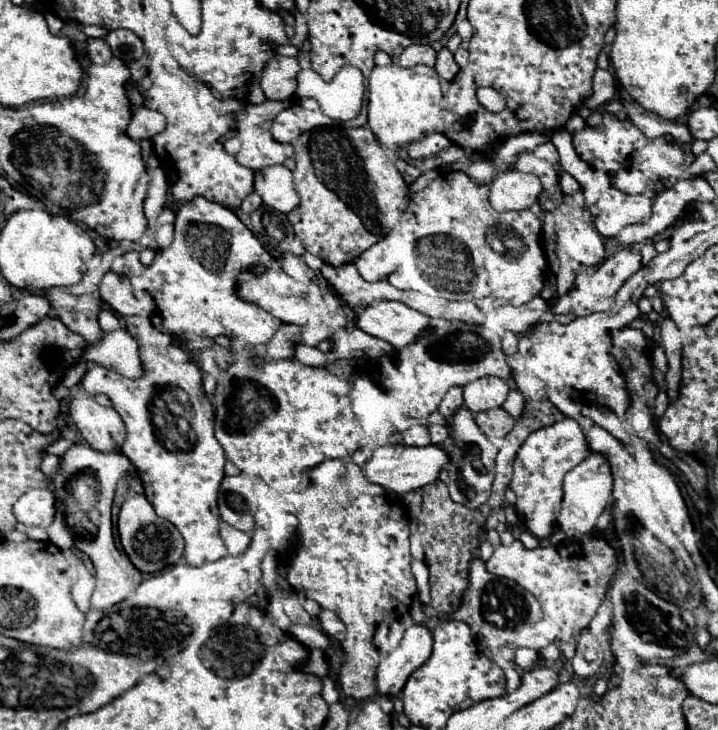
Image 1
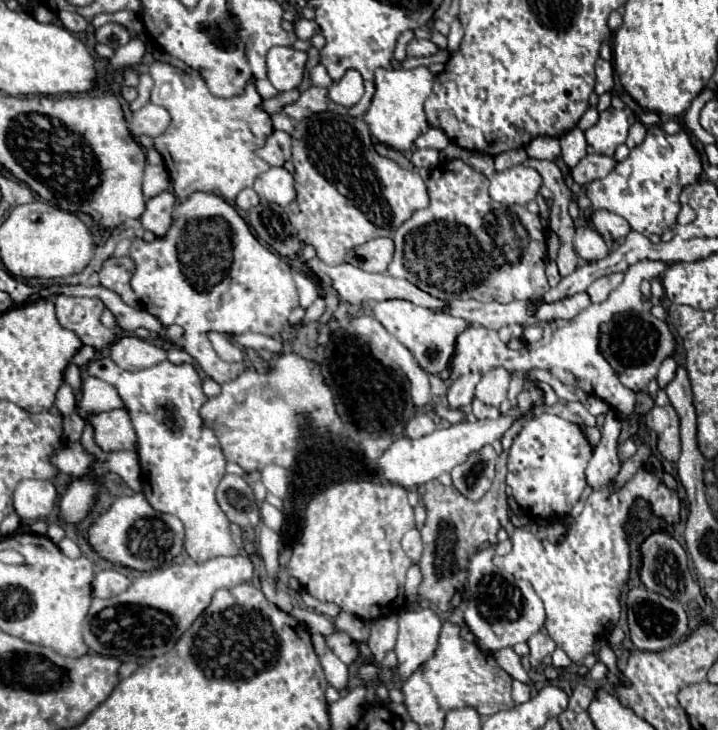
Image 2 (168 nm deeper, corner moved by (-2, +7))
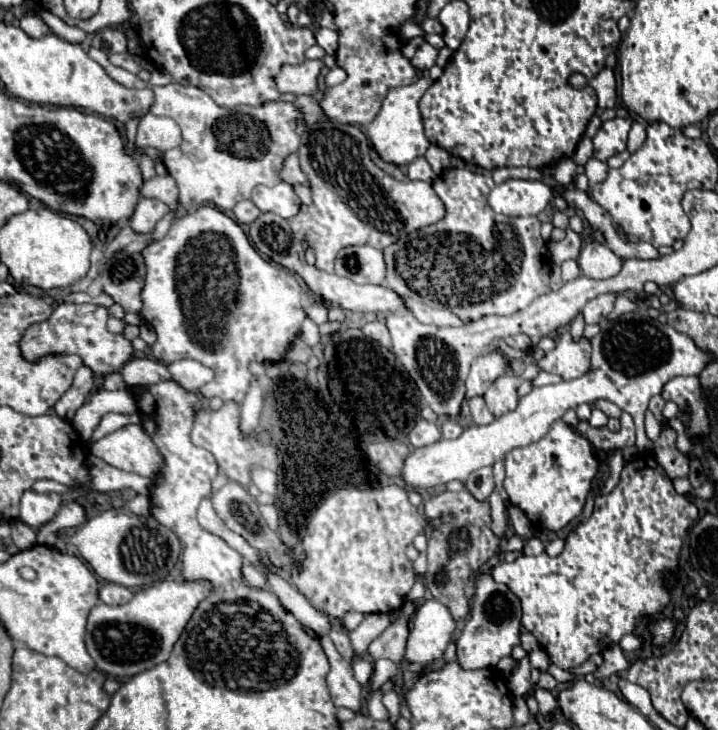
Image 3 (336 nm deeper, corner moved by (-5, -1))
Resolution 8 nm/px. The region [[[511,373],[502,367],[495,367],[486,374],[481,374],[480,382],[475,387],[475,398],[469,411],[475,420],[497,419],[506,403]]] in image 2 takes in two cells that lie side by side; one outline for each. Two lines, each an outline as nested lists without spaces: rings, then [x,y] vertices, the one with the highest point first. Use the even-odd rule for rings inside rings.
[[[495,367],[486,374],[481,374],[480,382],[475,387],[475,398],[481,403],[502,408],[506,403],[511,373],[502,367]]]
[[[477,398],[472,400],[472,404],[469,408],[469,411],[475,416],[475,420],[483,420],[487,418],[497,419],[502,410],[502,408],[496,408],[481,403],[481,401],[479,401]]]

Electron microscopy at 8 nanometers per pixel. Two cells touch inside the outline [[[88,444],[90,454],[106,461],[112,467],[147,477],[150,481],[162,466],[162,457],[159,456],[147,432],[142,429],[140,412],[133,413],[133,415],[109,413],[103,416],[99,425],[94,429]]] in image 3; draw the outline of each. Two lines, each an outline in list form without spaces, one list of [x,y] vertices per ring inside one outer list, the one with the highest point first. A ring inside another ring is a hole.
[[[140,412],[133,415],[121,415],[120,413],[109,413],[103,416],[99,425],[94,429],[91,440],[88,441],[89,446],[94,445],[98,439],[106,437],[113,431],[118,431],[127,424],[142,424]]]
[[[127,424],[118,431],[98,439],[94,445],[90,446],[90,454],[106,461],[112,467],[147,477],[150,481],[162,466],[162,457],[159,456],[147,432],[142,429],[142,424]]]

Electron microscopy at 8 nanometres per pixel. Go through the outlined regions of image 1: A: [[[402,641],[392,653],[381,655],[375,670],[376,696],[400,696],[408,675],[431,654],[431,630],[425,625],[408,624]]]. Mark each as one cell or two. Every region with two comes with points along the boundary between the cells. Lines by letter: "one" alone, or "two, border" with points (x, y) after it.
A: one

